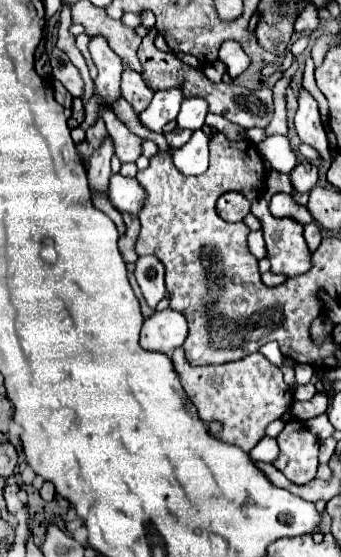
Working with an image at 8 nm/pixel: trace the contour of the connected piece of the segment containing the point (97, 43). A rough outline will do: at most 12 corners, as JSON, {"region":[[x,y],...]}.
{"region":[[91,36],[99,70],[97,96],[111,104],[121,94],[123,62],[105,38]]}

